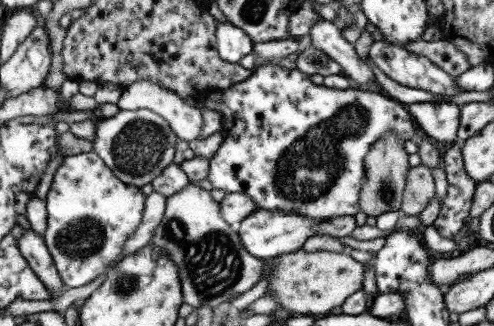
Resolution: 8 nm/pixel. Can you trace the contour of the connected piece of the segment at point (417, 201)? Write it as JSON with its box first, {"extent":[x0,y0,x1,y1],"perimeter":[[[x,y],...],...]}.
{"extent":[400,163,435,216],"perimeter":[[[422,163],[410,167],[400,212],[408,216],[420,215],[435,196],[434,190],[434,178],[429,167]]]}

